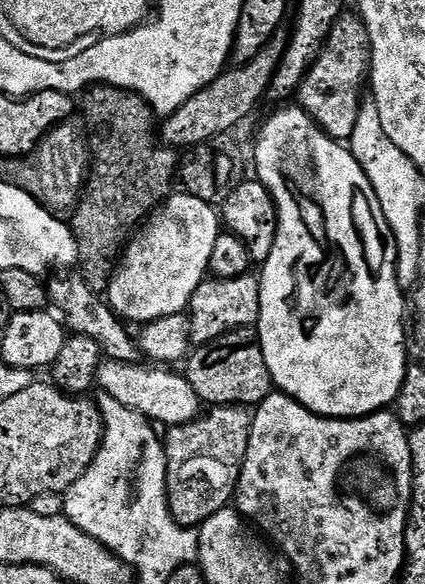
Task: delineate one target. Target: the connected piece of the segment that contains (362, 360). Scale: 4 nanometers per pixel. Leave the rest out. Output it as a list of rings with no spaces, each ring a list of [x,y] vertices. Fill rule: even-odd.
[[[301,105],[286,106],[278,110],[262,126],[258,134],[258,143],[254,146],[254,166],[258,169],[257,181],[263,182],[274,198],[278,209],[278,232],[276,244],[268,260],[261,263],[260,277],[260,316],[258,317],[258,339],[264,352],[264,364],[268,364],[270,381],[281,393],[308,408],[321,418],[365,418],[368,414],[376,414],[393,407],[398,400],[398,393],[404,384],[404,376],[408,365],[406,335],[408,333],[408,298],[400,288],[396,276],[396,260],[398,249],[392,228],[384,216],[384,208],[380,208],[380,200],[376,200],[376,192],[360,164],[343,143],[330,138],[312,120],[307,110]]]

